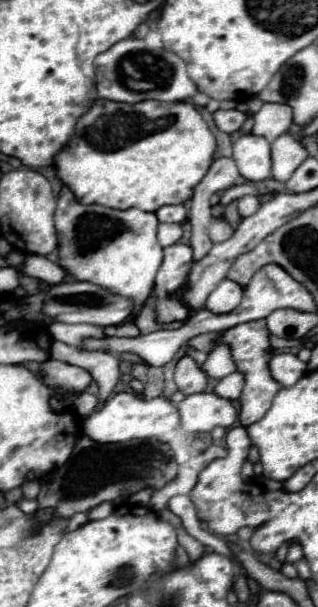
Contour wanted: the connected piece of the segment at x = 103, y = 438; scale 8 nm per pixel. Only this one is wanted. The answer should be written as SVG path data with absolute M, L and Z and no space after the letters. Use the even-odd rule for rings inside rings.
M116 393L106 405L84 419L82 431L96 443L126 443L132 439L156 439L174 429L180 423L180 415L174 403L166 397L144 399L136 393Z

